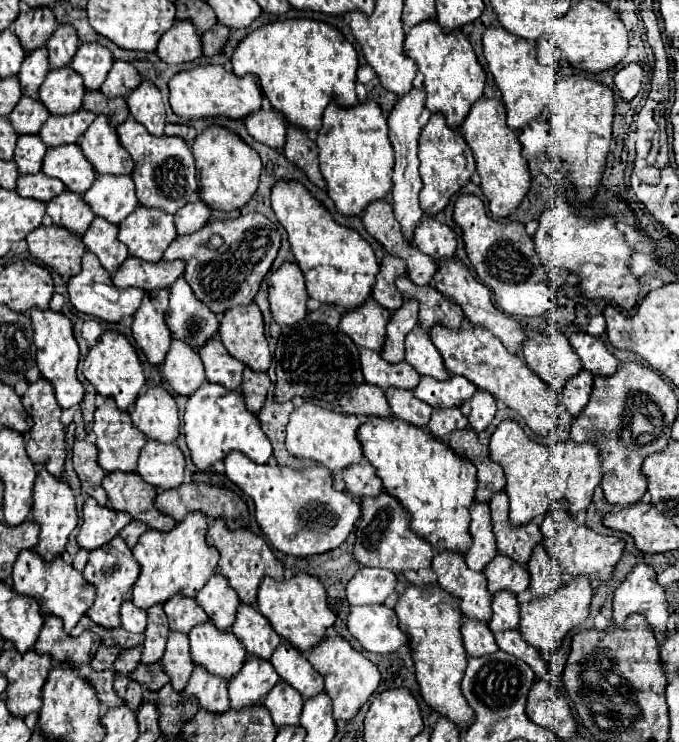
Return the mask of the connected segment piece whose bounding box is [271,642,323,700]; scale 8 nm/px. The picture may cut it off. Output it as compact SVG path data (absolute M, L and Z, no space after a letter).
M281 642L281 648L273 652L271 664L283 682L291 684L307 700L323 690L323 676L311 668L303 652L295 652L291 644Z

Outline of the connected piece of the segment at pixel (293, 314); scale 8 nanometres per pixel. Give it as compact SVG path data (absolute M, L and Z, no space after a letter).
M287 260L269 276L269 302L277 324L295 324L307 314L307 290L301 268Z

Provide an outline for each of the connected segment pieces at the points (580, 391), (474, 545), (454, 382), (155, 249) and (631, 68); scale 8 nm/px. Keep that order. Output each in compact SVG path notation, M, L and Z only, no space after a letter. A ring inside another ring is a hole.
M581 368L579 376L567 380L567 384L565 384L563 392L561 392L563 394L561 402L565 404L565 408L567 408L569 414L577 416L585 408L585 404L589 402L591 386L593 386L593 376L585 368Z
M473 502L471 504L471 548L467 550L465 562L471 570L483 570L485 564L497 554L495 548L495 534L491 532L491 516L487 502Z
M421 376L415 388L415 396L433 408L459 406L465 398L471 398L473 392L475 386L467 380L461 380L461 376L449 376L447 380L431 380L431 376Z
M137 206L135 212L131 212L131 216L127 216L127 220L123 220L123 224L119 224L119 240L123 244L127 244L129 254L137 256L137 258L143 258L147 262L161 260L165 248L171 244L171 240L175 236L177 236L177 232L175 232L173 214L159 212L157 208L141 208L141 206Z
M637 62L627 64L615 72L615 86L621 92L623 100L631 100L637 96L637 92L641 90L641 80L643 80L643 66Z

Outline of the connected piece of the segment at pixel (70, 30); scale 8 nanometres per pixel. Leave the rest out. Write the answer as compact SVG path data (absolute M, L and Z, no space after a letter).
M59 24L55 34L51 34L51 40L47 42L51 68L61 68L61 66L69 64L77 52L77 48L79 48L77 30L71 24Z

